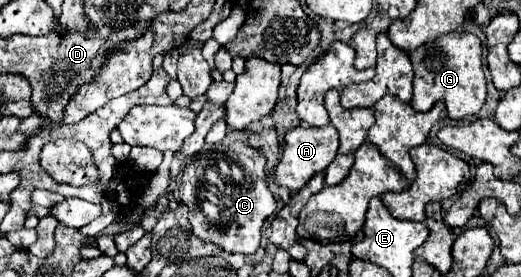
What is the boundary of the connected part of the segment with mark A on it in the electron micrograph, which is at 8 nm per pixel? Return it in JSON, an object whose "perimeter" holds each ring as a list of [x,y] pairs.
{"perimeter":[[[332,124],[324,126],[324,128],[312,128],[312,126],[298,126],[286,132],[284,136],[284,152],[282,152],[282,160],[276,166],[274,174],[276,174],[276,182],[280,186],[286,186],[288,190],[296,192],[300,190],[314,174],[324,172],[330,162],[334,160],[338,150],[338,134],[336,128]]]}

